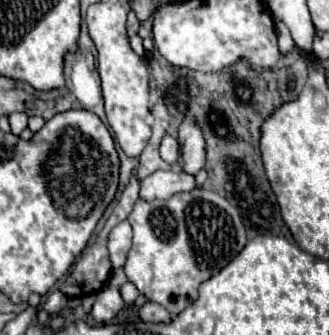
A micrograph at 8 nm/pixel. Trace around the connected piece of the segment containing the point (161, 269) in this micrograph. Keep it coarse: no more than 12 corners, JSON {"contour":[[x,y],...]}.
{"contour":[[206,188],[138,200],[124,272],[172,318],[246,246]]}

